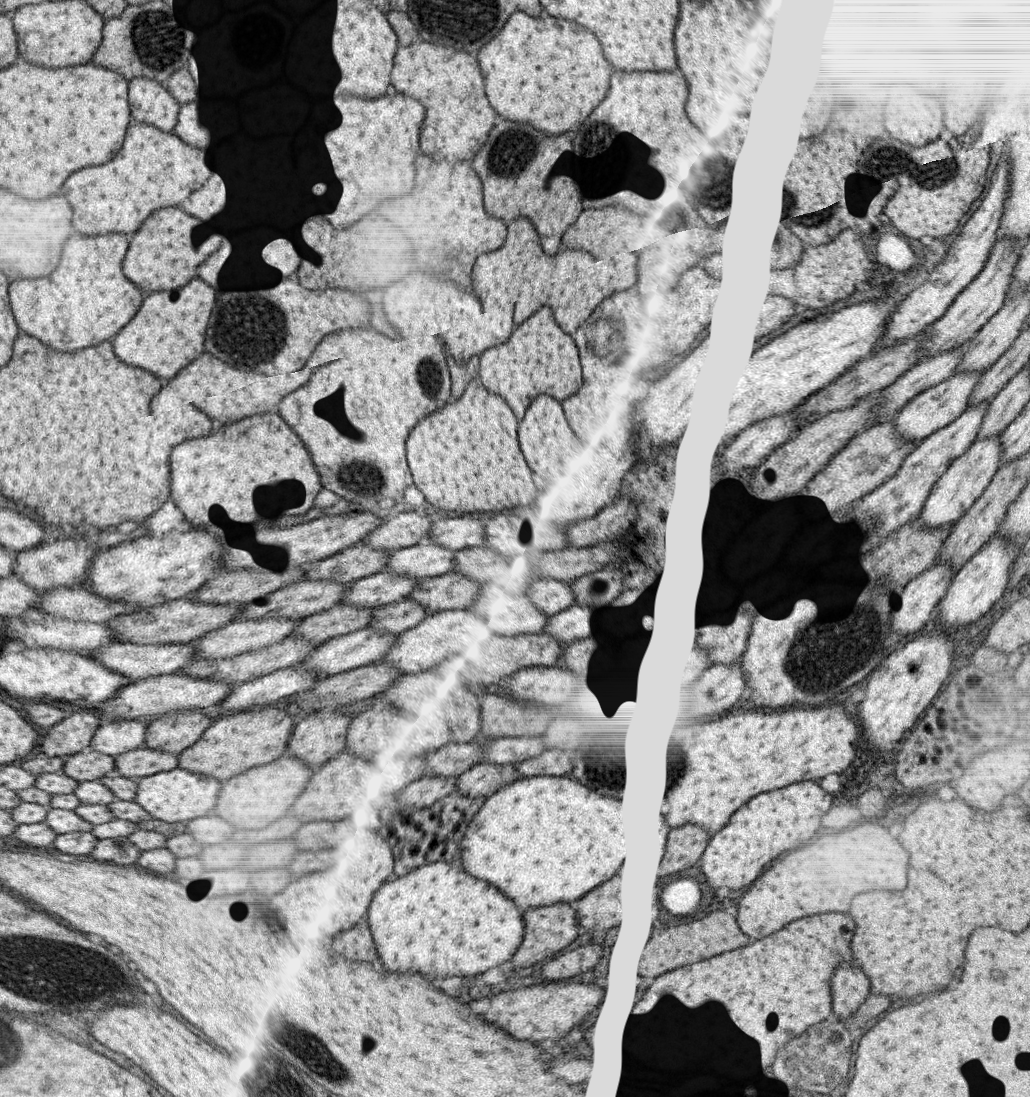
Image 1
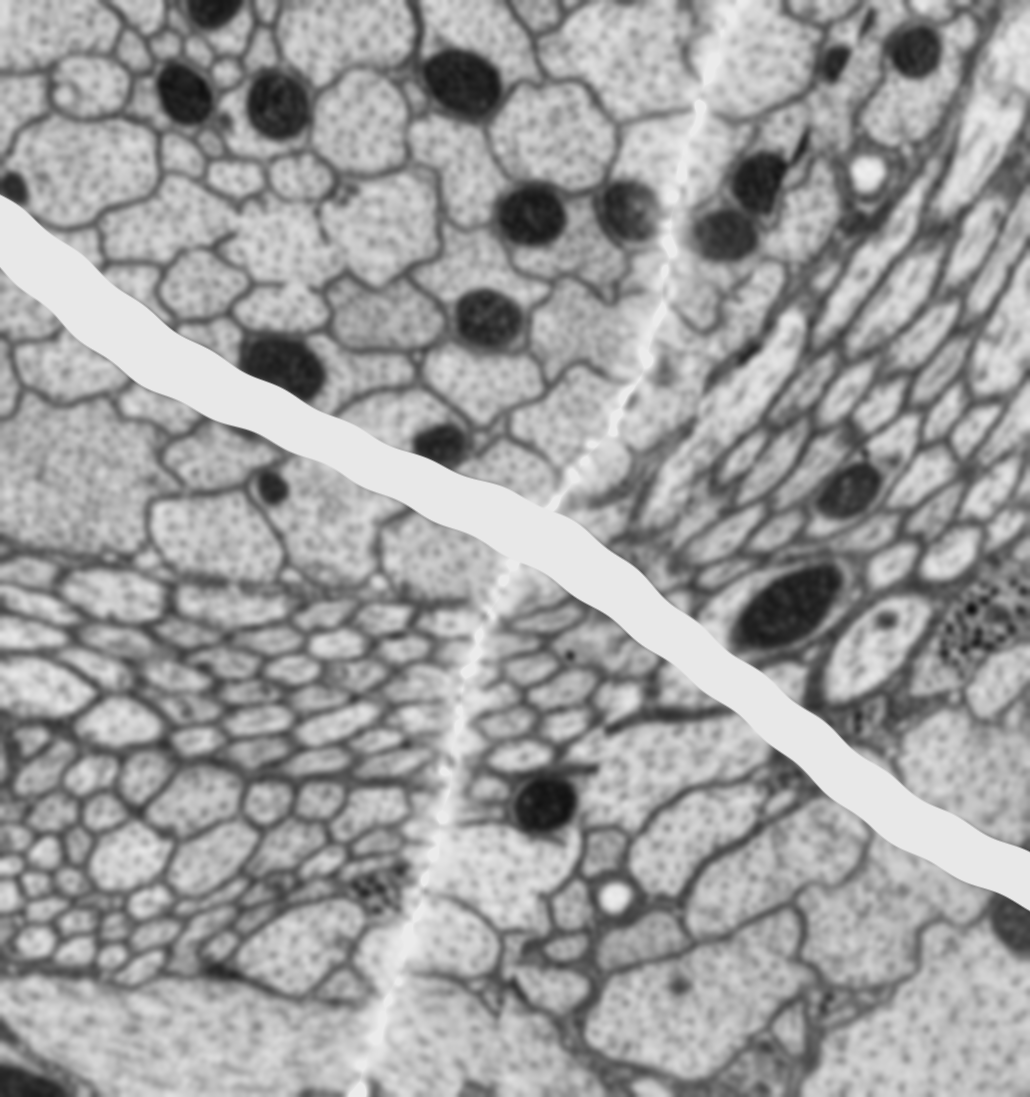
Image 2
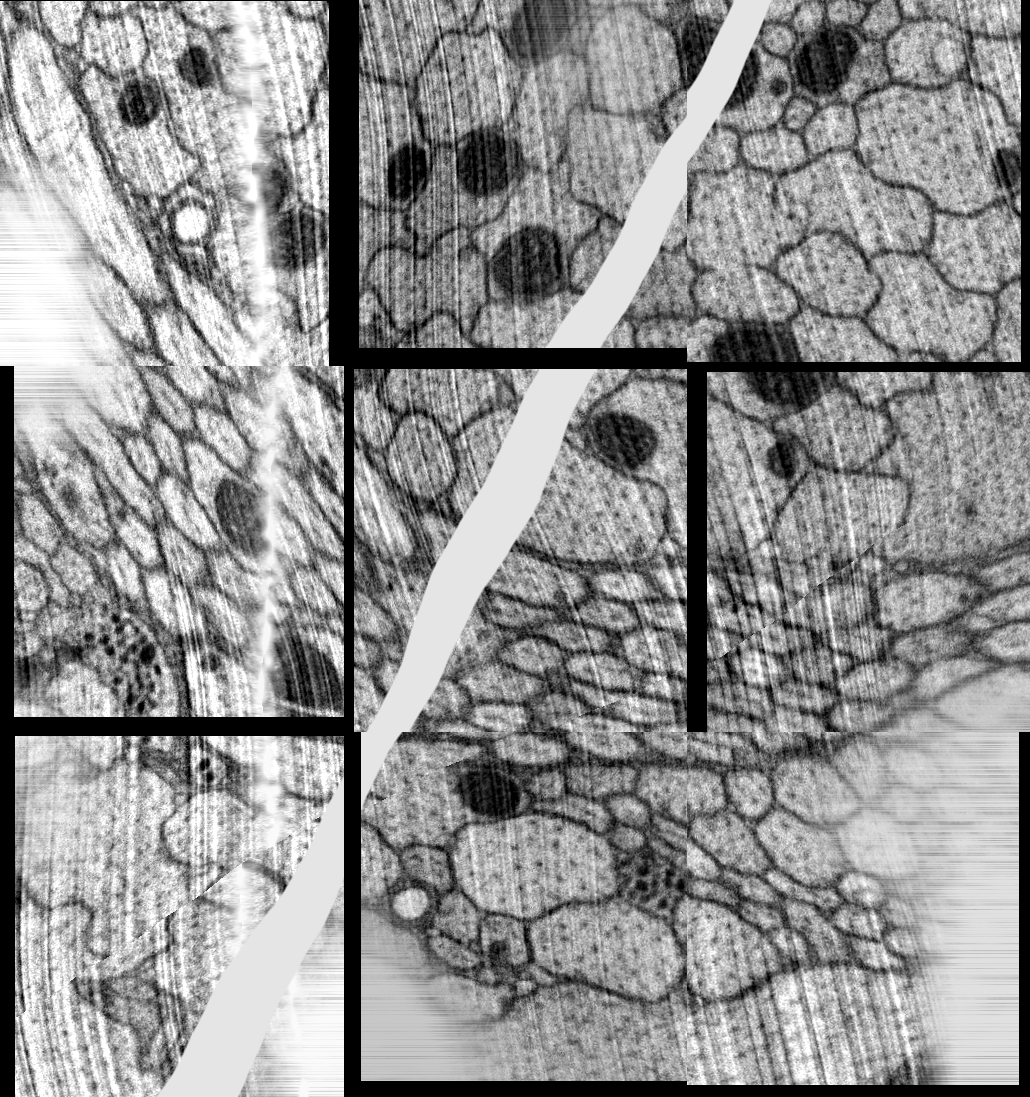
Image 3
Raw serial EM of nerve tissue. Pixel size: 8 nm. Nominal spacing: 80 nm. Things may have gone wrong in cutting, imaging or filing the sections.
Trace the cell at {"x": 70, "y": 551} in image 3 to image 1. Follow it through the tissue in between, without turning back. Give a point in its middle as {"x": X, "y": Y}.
{"x": 1020, "y": 623}

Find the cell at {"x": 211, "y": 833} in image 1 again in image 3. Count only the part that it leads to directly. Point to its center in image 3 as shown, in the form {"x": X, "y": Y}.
{"x": 860, "y": 890}

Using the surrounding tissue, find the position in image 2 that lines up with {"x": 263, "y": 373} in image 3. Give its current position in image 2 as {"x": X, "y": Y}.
{"x": 810, "y": 370}

